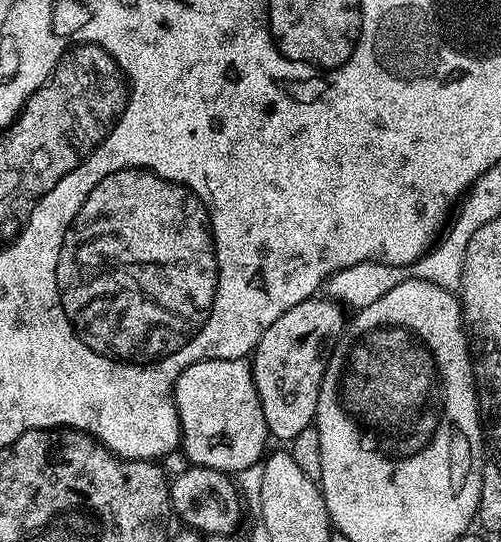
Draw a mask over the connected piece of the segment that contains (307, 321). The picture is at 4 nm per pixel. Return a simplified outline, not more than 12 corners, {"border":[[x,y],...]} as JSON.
{"border":[[306,299],[272,321],[250,371],[271,436],[311,427],[343,308]]}

